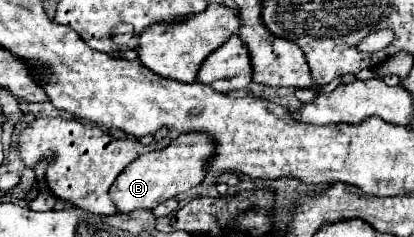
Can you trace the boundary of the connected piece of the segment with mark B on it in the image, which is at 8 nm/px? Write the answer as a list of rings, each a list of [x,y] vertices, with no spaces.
[[[182,134],[176,136],[166,148],[140,156],[112,184],[110,198],[114,206],[120,214],[130,214],[134,210],[152,210],[160,202],[190,190],[204,180],[208,172],[204,162],[208,162],[210,152],[212,146],[208,146],[208,138],[204,138],[204,134]]]

